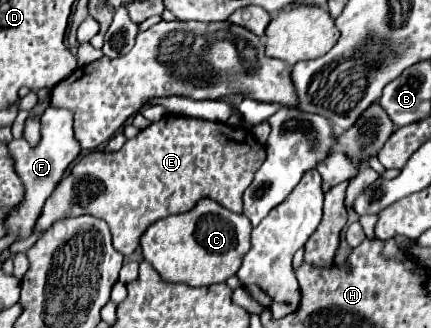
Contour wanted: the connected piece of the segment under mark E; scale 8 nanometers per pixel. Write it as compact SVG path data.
M166 115L156 123L150 123L142 129L134 139L128 139L120 151L90 151L86 153L66 175L50 199L46 201L42 215L36 223L36 233L46 231L54 221L64 217L78 217L78 215L94 215L104 219L110 225L114 237L114 249L122 255L130 255L140 241L140 235L146 227L162 217L172 213L182 213L192 209L192 205L200 197L210 197L218 201L222 207L242 213L242 193L252 183L254 173L266 159L266 147L254 139L248 127L236 129L226 123L208 121L202 117L186 117L186 115Z

